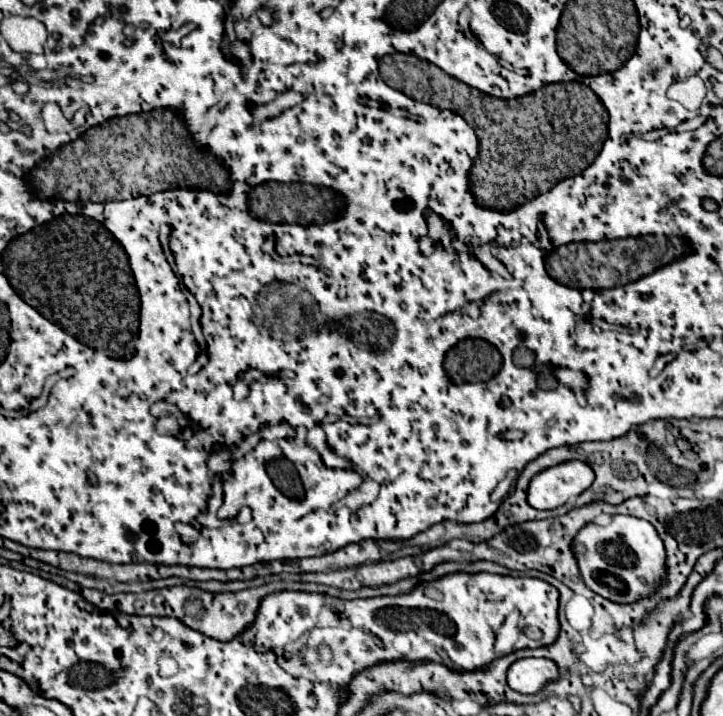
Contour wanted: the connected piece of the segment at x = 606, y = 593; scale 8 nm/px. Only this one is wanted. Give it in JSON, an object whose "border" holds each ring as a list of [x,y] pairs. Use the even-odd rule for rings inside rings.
{"border":[[[613,515],[611,523],[601,527],[597,523],[583,525],[577,537],[573,539],[573,555],[577,557],[577,565],[585,585],[597,595],[615,601],[615,603],[633,603],[639,597],[649,597],[659,581],[665,577],[665,547],[659,539],[655,527],[649,521],[631,517],[631,515]]]}

